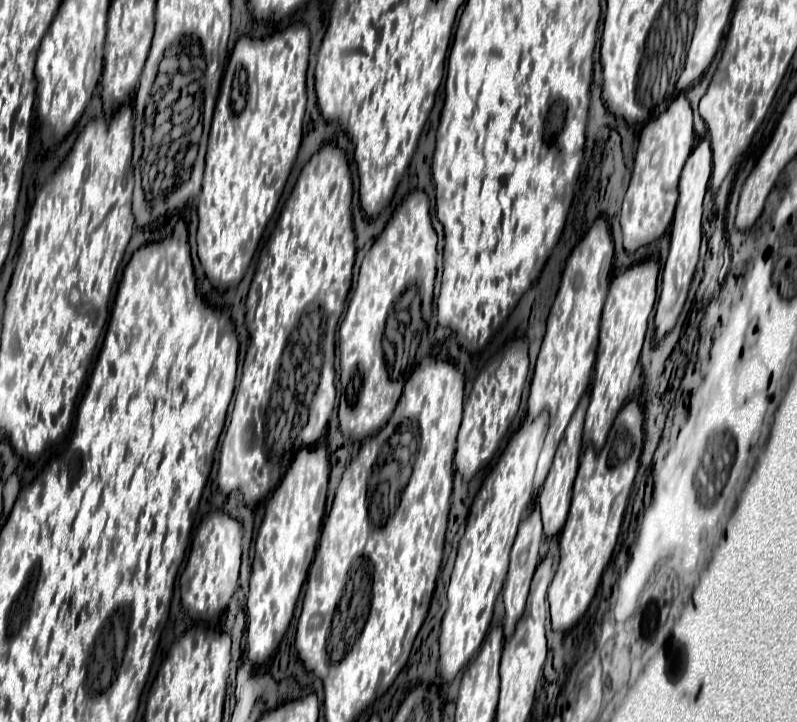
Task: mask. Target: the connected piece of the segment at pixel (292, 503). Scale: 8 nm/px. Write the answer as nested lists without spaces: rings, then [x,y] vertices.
[[[318,443],[314,447],[304,447],[298,451],[280,485],[272,491],[266,503],[266,513],[254,545],[256,555],[252,561],[250,593],[246,599],[247,658],[258,665],[272,657],[292,619],[302,583],[308,575],[308,567],[320,539],[329,475],[330,463],[325,445]]]

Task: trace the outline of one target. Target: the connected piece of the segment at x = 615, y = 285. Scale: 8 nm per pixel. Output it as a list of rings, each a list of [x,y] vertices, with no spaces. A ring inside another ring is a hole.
[[[646,259],[642,263],[630,265],[624,273],[614,275],[610,281],[608,297],[600,319],[600,345],[598,345],[594,381],[590,391],[590,407],[584,423],[584,443],[592,445],[596,451],[600,451],[600,447],[604,445],[610,425],[628,397],[630,377],[634,367],[638,365],[648,317],[656,301],[658,269],[660,265],[656,259]]]

